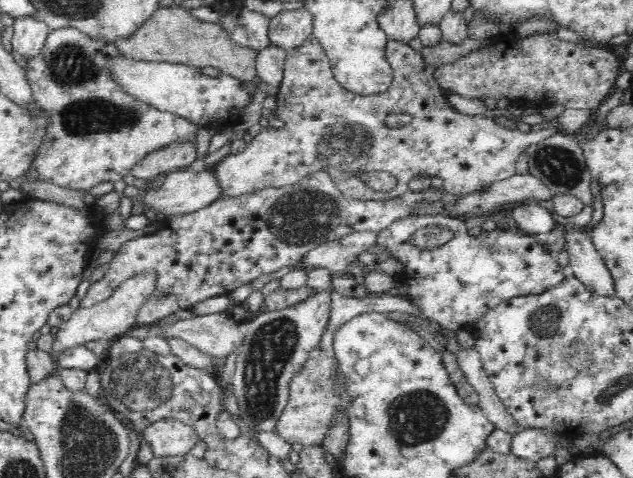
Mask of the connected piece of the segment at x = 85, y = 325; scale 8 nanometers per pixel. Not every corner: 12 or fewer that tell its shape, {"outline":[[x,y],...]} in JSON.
{"outline":[[155,271],[131,275],[103,302],[74,309],[49,352],[135,327],[156,289]]}

